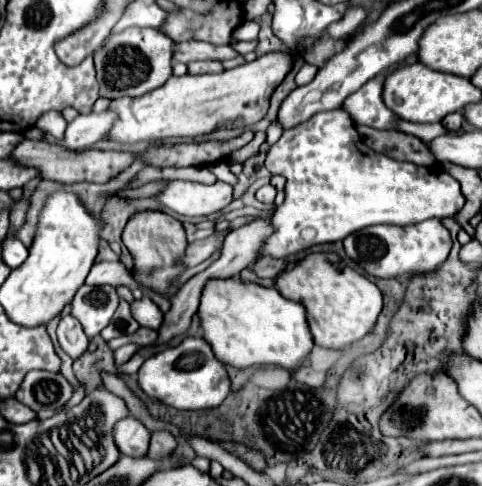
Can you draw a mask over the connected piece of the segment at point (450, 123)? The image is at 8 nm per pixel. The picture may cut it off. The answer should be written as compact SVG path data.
M454 112L454 114L448 114L448 118L444 118L444 128L446 130L450 130L450 132L458 132L458 130L462 130L462 126L464 126L464 116L460 114L460 112Z

